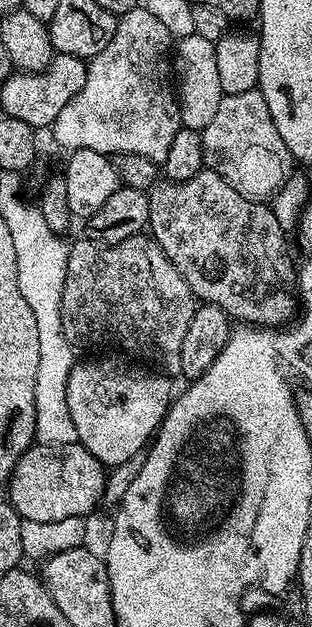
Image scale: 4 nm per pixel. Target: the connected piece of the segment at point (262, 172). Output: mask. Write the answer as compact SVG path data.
M258 90L222 96L214 118L202 131L202 150L205 169L230 182L238 194L249 196L251 200L264 202L272 198L294 172L290 150L286 150L286 142L282 142L278 126L274 126L274 118L270 118L270 106L266 106L266 98Z

